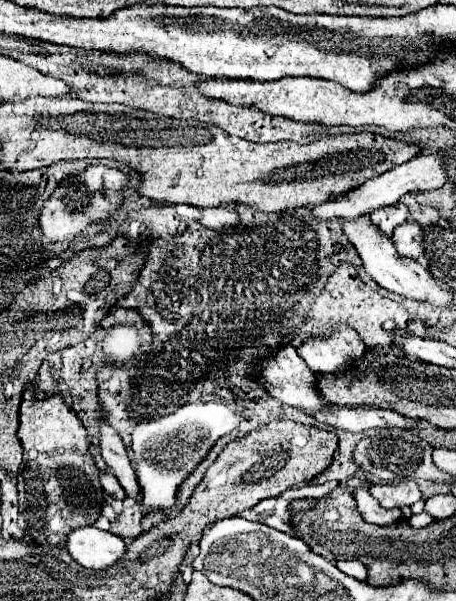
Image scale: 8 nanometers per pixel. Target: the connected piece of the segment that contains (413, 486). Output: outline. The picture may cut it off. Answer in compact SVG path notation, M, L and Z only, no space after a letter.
M403 481L403 483L371 483L369 493L385 507L403 507L413 505L421 499L421 491L415 481Z

